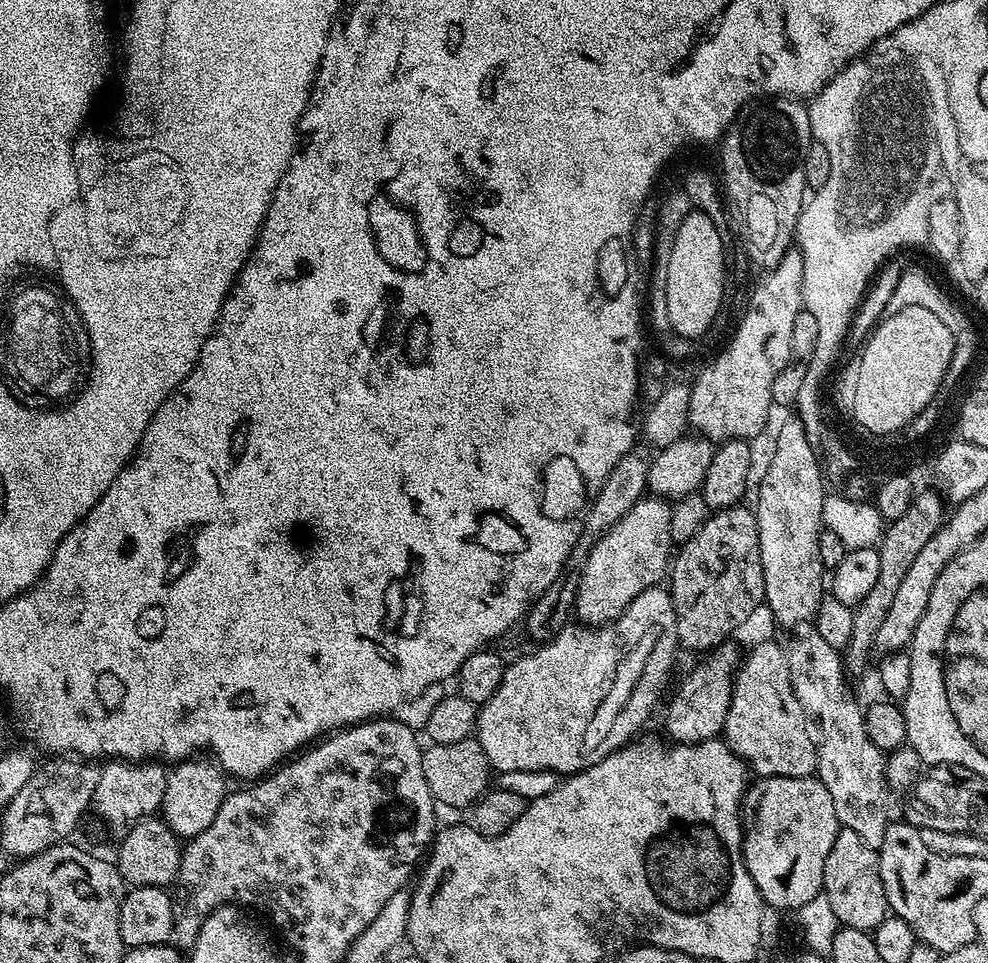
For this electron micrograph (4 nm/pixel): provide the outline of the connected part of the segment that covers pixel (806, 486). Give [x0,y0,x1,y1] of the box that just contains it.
[754,418,826,630]

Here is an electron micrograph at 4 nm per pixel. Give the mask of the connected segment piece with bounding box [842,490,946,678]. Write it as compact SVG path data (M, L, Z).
M939 491L924 492L913 495L910 502L910 510L902 514L902 518L891 521L884 529L884 535L878 545L880 557L878 558L878 578L874 586L862 602L858 602L854 609L854 631L850 633L850 642L842 650L842 659L849 677L860 676L868 668L868 655L874 652L876 635L882 621L886 619L886 613L898 595L898 586L902 586L902 578L906 578L906 570L918 558L922 546L934 538L936 531L942 527L946 519L946 500Z

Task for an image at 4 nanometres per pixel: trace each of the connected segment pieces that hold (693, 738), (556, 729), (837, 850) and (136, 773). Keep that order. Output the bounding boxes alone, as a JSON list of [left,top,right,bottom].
[[664,642,742,744],[474,586,678,773],[822,828,890,933],[90,758,168,833]]

